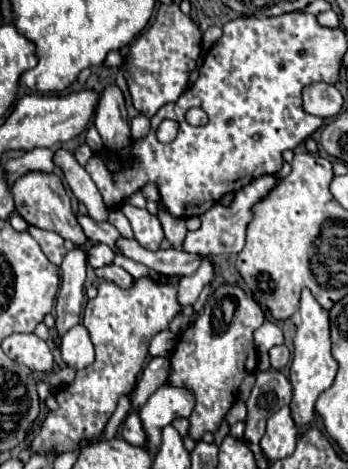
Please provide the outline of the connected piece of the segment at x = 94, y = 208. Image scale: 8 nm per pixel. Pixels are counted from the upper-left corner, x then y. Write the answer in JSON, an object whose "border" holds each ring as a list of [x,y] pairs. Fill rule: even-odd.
{"border":[[[57,149],[53,153],[53,161],[57,167],[61,167],[63,171],[63,177],[67,181],[67,185],[71,187],[73,195],[85,203],[89,215],[95,219],[95,221],[107,221],[107,215],[109,215],[109,209],[105,207],[103,199],[101,199],[101,193],[99,189],[95,187],[93,179],[89,177],[89,173],[75,161],[73,153],[65,151],[65,149]]]}

